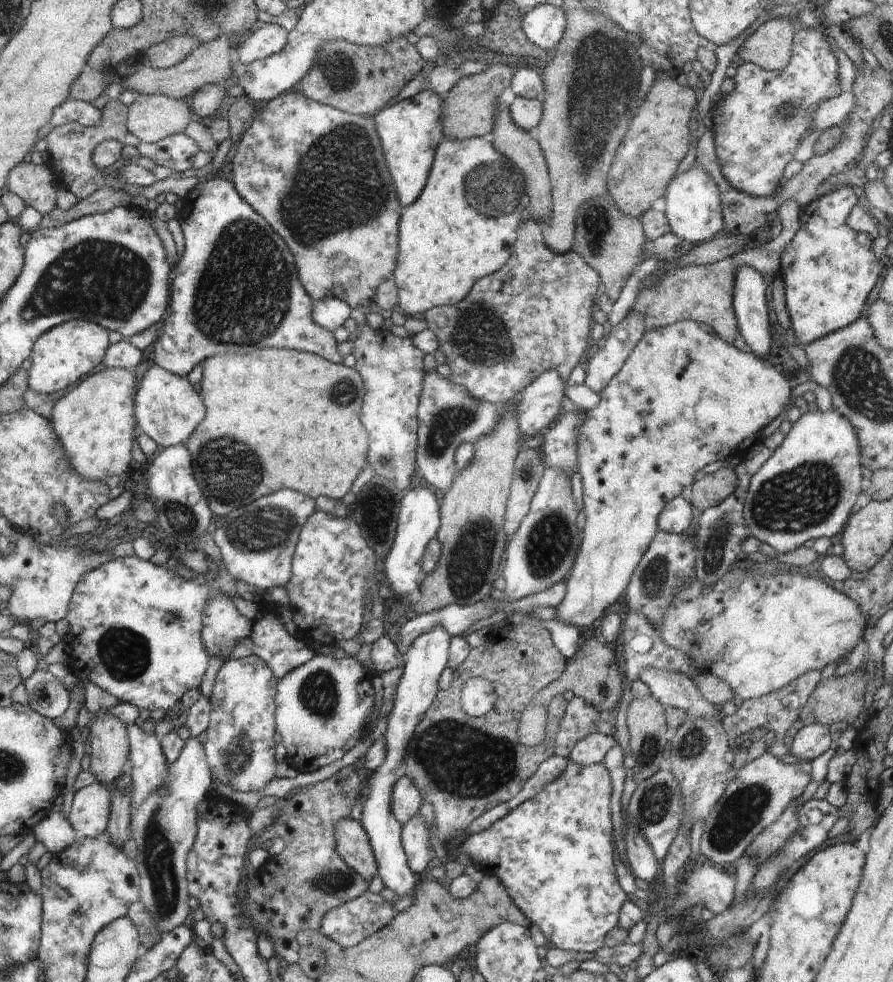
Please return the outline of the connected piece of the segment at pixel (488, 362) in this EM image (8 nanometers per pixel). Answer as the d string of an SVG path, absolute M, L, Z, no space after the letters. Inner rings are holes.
M527 220L517 228L517 239L510 260L498 272L478 279L470 292L454 306L439 306L427 310L422 316L428 328L436 334L439 349L446 354L446 363L452 369L448 378L463 386L472 398L489 403L511 401L538 375L557 371L567 385L575 366L584 365L586 346L590 338L595 298L600 286L599 274L583 258L570 250L557 255L543 241L539 224Z

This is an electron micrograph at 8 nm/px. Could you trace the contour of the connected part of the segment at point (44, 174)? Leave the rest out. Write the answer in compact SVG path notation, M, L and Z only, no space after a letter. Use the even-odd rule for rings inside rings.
M22 161L8 173L7 185L10 191L24 201L26 207L35 208L41 215L45 215L57 207L57 190L52 186L52 179L52 167L49 162L34 164L32 161Z

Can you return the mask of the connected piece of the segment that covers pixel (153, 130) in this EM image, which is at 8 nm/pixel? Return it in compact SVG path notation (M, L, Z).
M140 95L128 107L127 129L143 143L184 133L195 119L185 101L166 95Z

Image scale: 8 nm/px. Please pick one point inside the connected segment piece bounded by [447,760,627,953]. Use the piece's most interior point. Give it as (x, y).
(554, 853)

